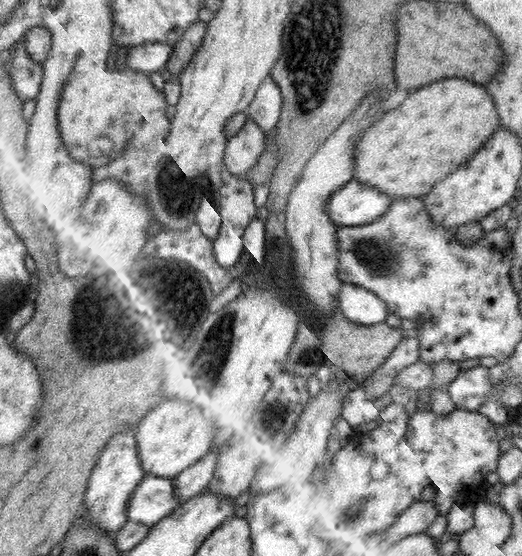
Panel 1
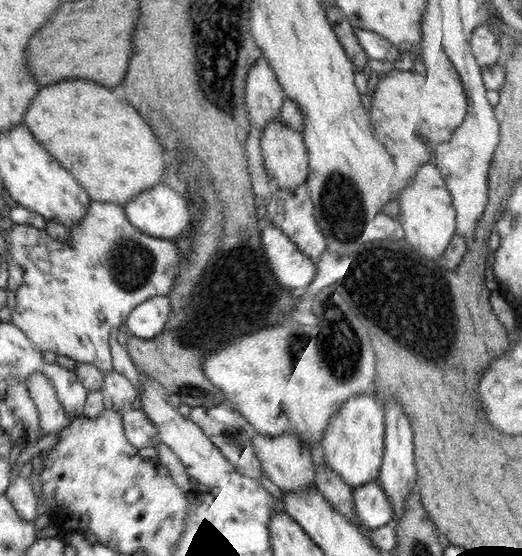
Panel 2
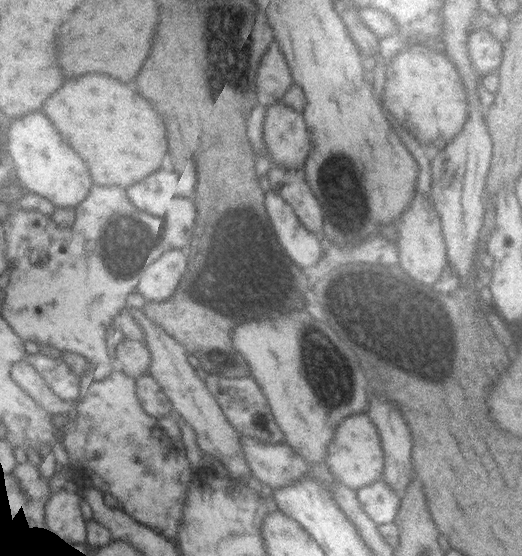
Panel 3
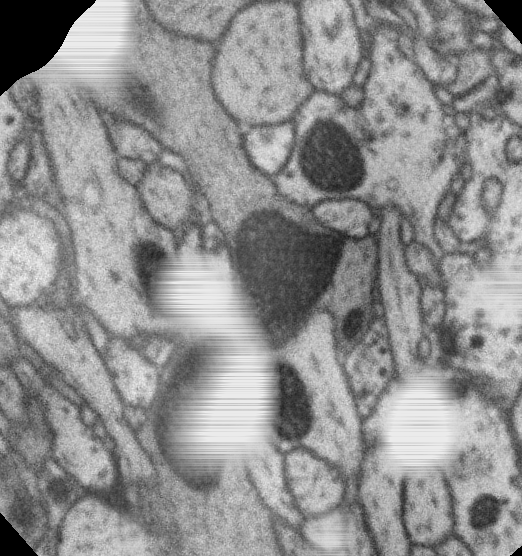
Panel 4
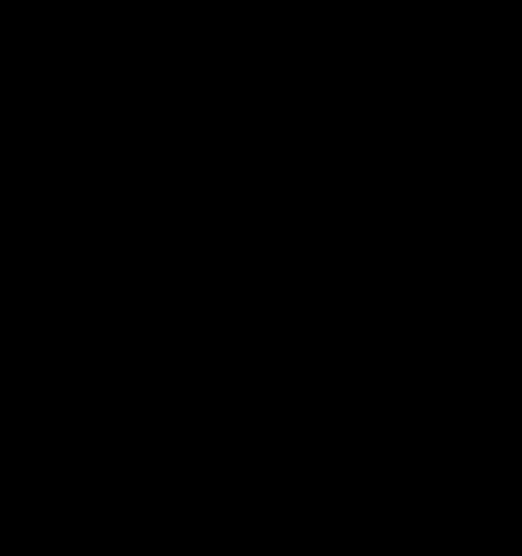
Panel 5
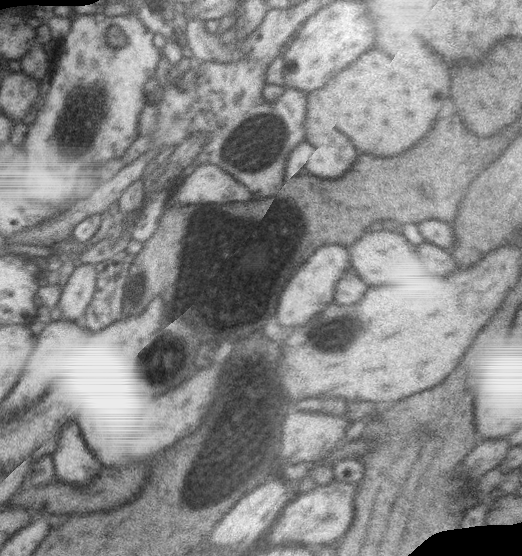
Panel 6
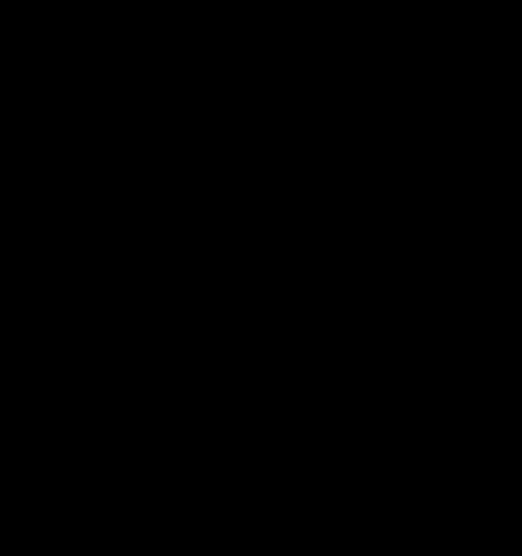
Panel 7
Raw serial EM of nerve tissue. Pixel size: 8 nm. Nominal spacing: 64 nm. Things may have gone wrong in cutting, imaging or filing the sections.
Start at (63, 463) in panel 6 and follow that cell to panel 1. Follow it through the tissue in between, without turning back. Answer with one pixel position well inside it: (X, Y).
(155, 500)

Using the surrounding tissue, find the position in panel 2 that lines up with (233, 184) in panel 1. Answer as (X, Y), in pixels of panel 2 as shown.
(299, 186)

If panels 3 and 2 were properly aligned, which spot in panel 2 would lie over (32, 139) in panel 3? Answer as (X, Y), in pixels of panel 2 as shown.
(17, 147)

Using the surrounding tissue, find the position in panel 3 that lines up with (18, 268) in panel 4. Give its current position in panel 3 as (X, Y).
(442, 100)

